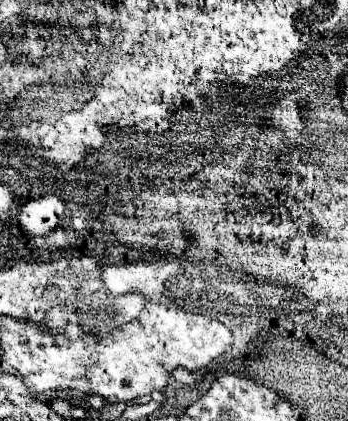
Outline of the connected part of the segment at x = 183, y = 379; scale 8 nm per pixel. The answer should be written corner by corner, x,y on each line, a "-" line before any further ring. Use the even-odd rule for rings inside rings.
178,368
174,370
173,376
177,382
188,386
194,386
203,379
202,375
190,373
183,368

